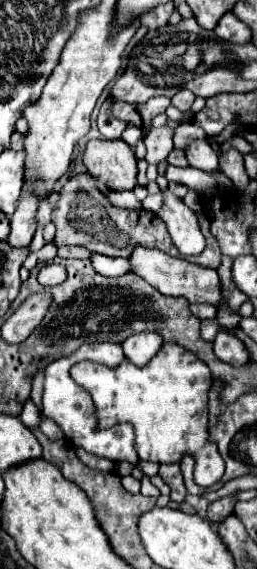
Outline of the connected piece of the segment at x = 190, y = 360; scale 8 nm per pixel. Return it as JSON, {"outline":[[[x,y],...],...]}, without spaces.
{"outline":[[[167,341],[143,367],[135,367],[131,361],[129,365],[123,361],[117,367],[81,361],[73,365],[69,373],[75,383],[91,395],[97,409],[99,429],[111,429],[119,423],[133,425],[135,451],[139,459],[155,463],[179,463],[185,455],[191,455],[195,459],[197,485],[211,487],[223,477],[225,463],[217,451],[217,445],[209,441],[207,425],[207,391],[213,383],[213,375],[195,353],[177,349],[175,341]]]}

